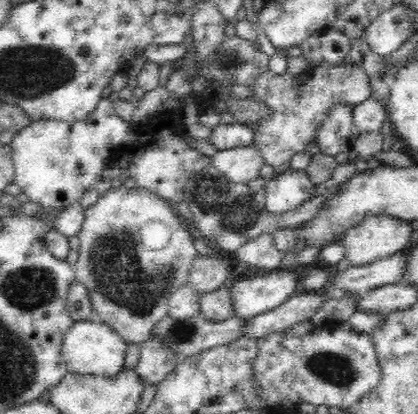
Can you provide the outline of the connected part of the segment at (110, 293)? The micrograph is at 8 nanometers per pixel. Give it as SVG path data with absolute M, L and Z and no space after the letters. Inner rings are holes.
M121 185L111 186L109 190L98 195L94 204L82 208L82 222L75 234L79 246L76 250L78 258L72 266L73 280L86 291L89 316L118 330L120 337L126 342L140 344L146 342L154 324L168 314L167 299L170 292L186 282L186 270L195 252L192 241L195 235L176 216L172 206L169 205L169 201L147 188L138 185L126 188ZM148 222L158 222L160 224L158 230L162 228L170 230L170 238L162 248L152 248L150 244L144 242L146 240L144 232L148 232L144 226Z

